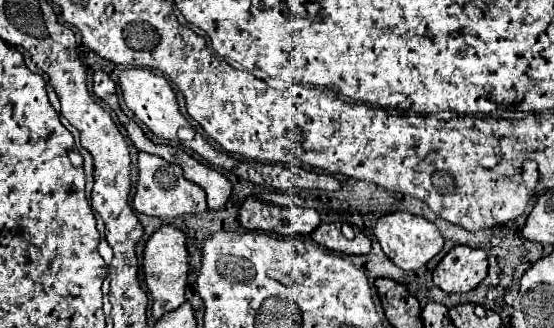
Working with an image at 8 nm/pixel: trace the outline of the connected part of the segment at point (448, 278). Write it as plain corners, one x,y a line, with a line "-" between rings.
458,245
434,269
432,281
446,293
468,293
488,275
488,259
482,249

